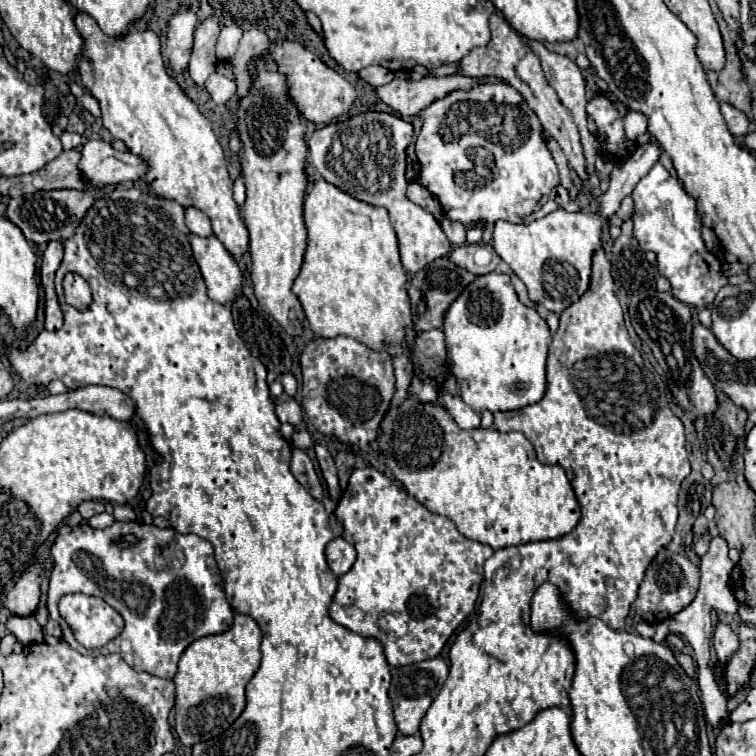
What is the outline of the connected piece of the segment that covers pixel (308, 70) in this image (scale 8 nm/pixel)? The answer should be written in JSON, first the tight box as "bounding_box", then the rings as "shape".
{"bounding_box":[269,43,357,125],"shape":[[[275,43],[269,49],[269,57],[277,61],[279,71],[287,75],[289,81],[289,93],[293,101],[299,105],[303,117],[315,125],[327,125],[337,121],[341,115],[347,115],[357,99],[355,87],[345,81],[337,71],[329,69],[317,55],[313,55],[309,49],[301,47],[299,43]]]}

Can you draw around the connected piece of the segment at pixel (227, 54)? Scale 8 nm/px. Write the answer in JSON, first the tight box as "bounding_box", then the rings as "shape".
{"bounding_box":[217,25,243,61],"shape":[[[227,25],[221,29],[217,39],[217,57],[221,57],[221,61],[231,61],[231,57],[237,53],[241,35],[243,31],[237,25]]]}

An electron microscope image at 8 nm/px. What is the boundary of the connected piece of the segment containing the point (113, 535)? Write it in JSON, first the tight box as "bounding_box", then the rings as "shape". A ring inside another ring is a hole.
{"bounding_box":[47,521,233,679],"shape":[[[83,521],[77,527],[59,527],[51,557],[53,571],[47,593],[49,615],[63,627],[63,639],[83,655],[119,653],[135,671],[173,679],[179,657],[191,641],[223,633],[233,625],[233,609],[223,591],[223,577],[213,559],[213,547],[197,535],[181,535],[171,527],[159,529],[139,521],[115,521],[109,529],[93,529]],[[125,535],[133,535],[135,543],[119,547],[119,539]],[[75,591],[101,597],[119,611],[125,621],[123,631],[101,649],[81,647],[67,621],[57,611],[59,597]]]}

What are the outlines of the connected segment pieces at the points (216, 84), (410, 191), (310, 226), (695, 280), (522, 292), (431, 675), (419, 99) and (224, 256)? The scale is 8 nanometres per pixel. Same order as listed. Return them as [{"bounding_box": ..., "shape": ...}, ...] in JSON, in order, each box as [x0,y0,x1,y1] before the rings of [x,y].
[{"bounding_box":[205,75,237,103],"shape":[[[213,75],[213,77],[209,77],[207,81],[205,81],[205,89],[209,91],[209,95],[211,95],[211,99],[215,101],[215,103],[227,103],[233,95],[235,95],[235,91],[237,91],[237,87],[235,87],[235,81],[233,79],[227,79],[227,77],[223,77],[223,75]]]},{"bounding_box":[407,183,445,221],"shape":[[[409,183],[409,187],[407,187],[407,197],[409,197],[415,205],[423,207],[425,211],[431,211],[431,215],[435,215],[437,221],[441,221],[441,219],[445,217],[445,215],[443,215],[443,209],[441,209],[441,205],[439,205],[439,201],[437,201],[427,189],[423,189],[419,183]]]},{"bounding_box":[293,179,415,355],"shape":[[[319,179],[305,193],[303,219],[307,227],[307,251],[301,273],[293,283],[293,293],[299,297],[313,333],[317,337],[347,335],[371,349],[383,349],[391,355],[405,351],[405,347],[413,347],[415,331],[407,295],[407,273],[399,261],[397,237],[389,223],[387,209],[359,201],[325,179]]]},{"bounding_box":[631,163,727,309],"shape":[[[661,163],[653,165],[653,169],[635,185],[631,195],[635,201],[635,237],[641,247],[655,251],[657,269],[673,285],[673,295],[697,309],[711,307],[717,291],[727,285],[727,277],[721,271],[721,261],[705,247],[701,237],[701,219],[695,197],[687,195],[683,183],[673,179]]]},{"bounding_box":[509,271,535,307],"shape":[[[509,271],[509,277],[511,277],[511,283],[513,283],[513,287],[515,287],[517,295],[519,295],[519,301],[521,301],[521,303],[525,303],[527,307],[531,307],[531,305],[535,307],[535,303],[531,303],[531,301],[529,301],[529,297],[527,297],[527,289],[525,289],[523,281],[521,281],[515,273],[511,273],[511,271]]]},{"bounding_box":[389,657,449,735],"shape":[[[433,657],[433,659],[405,665],[405,667],[393,667],[391,675],[393,675],[393,681],[389,687],[389,699],[393,703],[395,723],[397,723],[401,735],[415,735],[415,733],[419,733],[423,715],[431,707],[433,699],[439,695],[445,679],[449,675],[449,667],[441,657]]]},{"bounding_box":[377,73,481,119],"shape":[[[461,73],[449,77],[423,77],[421,81],[411,81],[397,77],[387,85],[377,87],[377,95],[383,103],[387,103],[399,117],[409,119],[419,115],[425,107],[429,107],[435,99],[443,99],[451,91],[469,91],[481,81],[475,77],[467,77]]]},{"bounding_box":[189,235,243,305],"shape":[[[189,235],[189,239],[195,261],[207,285],[207,295],[221,305],[233,303],[239,297],[239,289],[243,283],[243,273],[233,255],[215,235],[207,239]]]}]

